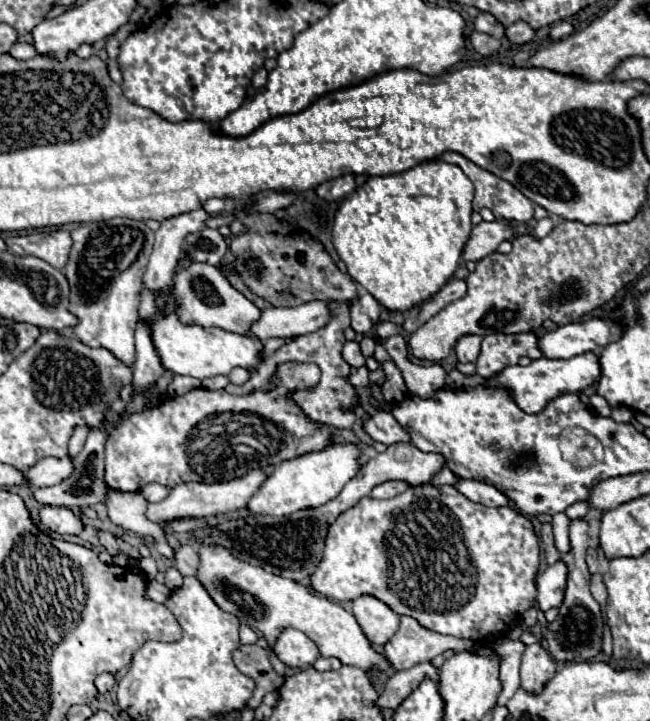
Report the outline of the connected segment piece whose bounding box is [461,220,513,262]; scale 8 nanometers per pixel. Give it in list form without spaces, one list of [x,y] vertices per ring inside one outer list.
[[[479,222],[473,226],[465,246],[463,246],[463,260],[481,260],[497,250],[503,240],[511,240],[513,232],[505,222]]]

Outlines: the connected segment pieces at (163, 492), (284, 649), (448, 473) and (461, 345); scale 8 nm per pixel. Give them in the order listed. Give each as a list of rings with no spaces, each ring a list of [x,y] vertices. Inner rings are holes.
[[[151,482],[151,484],[145,484],[141,488],[141,494],[149,500],[149,502],[159,502],[161,498],[165,498],[169,494],[169,488],[163,486],[163,484],[157,484],[157,482]]]
[[[285,628],[275,644],[279,660],[291,668],[309,668],[319,658],[317,644],[297,628]]]
[[[445,468],[445,470],[441,470],[441,474],[437,474],[437,478],[433,478],[431,484],[439,486],[439,484],[455,484],[455,482],[459,482],[459,476],[453,470]]]
[[[465,336],[457,342],[455,352],[457,352],[457,360],[463,362],[463,358],[467,362],[475,362],[479,356],[479,348],[481,348],[481,336]]]

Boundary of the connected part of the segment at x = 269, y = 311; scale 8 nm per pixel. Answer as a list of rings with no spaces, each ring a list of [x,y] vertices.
[[[228,272],[227,279],[260,309],[261,318],[259,318],[257,326],[253,326],[249,336],[261,338],[261,342],[275,338],[275,336],[289,338],[289,336],[311,334],[319,328],[323,328],[331,320],[329,302],[315,300],[315,302],[307,302],[301,306],[276,308],[262,298],[251,294],[236,272]]]

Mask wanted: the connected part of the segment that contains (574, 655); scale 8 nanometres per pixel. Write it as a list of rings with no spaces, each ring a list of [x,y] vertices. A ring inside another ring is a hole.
[[[573,520],[569,528],[569,538],[571,538],[571,552],[563,554],[561,560],[569,568],[569,578],[567,578],[567,592],[565,600],[559,606],[559,616],[545,628],[545,640],[547,640],[547,650],[549,654],[559,660],[559,662],[587,662],[601,654],[601,640],[603,640],[603,614],[599,602],[591,596],[589,592],[589,570],[585,564],[585,552],[591,546],[591,536],[589,536],[589,524],[585,520]]]

